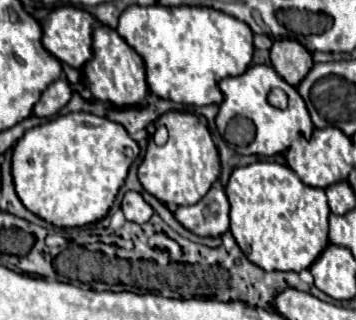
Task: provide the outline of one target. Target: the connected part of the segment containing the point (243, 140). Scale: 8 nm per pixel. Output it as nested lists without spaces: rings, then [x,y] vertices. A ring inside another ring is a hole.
[[[249,66],[241,76],[227,76],[219,82],[223,96],[223,102],[219,106],[217,114],[217,130],[221,136],[233,144],[233,150],[239,154],[255,154],[255,156],[273,156],[291,146],[291,142],[303,134],[311,136],[313,124],[307,112],[307,106],[303,104],[303,98],[299,96],[297,88],[287,84],[271,66]],[[273,88],[279,88],[287,94],[287,108],[275,108],[269,104],[267,96]]]

